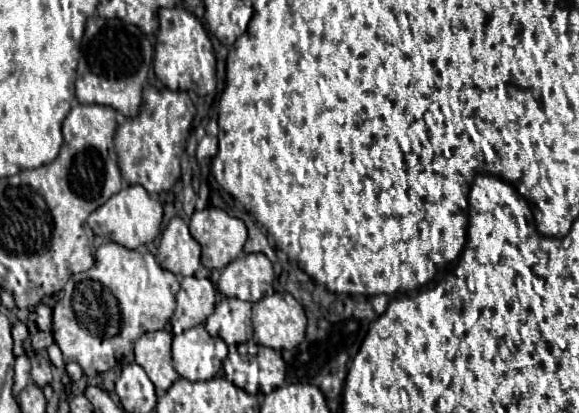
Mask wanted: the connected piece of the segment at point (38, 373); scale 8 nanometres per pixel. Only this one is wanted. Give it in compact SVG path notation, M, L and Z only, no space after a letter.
M33 356L31 380L39 388L43 388L43 386L47 386L51 382L51 364L49 364L49 360L45 360L41 356Z

